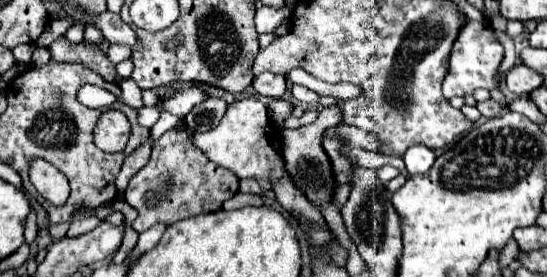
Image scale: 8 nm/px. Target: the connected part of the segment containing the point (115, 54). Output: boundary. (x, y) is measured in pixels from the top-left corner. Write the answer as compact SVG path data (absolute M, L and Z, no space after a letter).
M110 44L108 48L108 58L118 64L122 60L128 60L132 56L132 48L130 46L122 46L122 44Z

